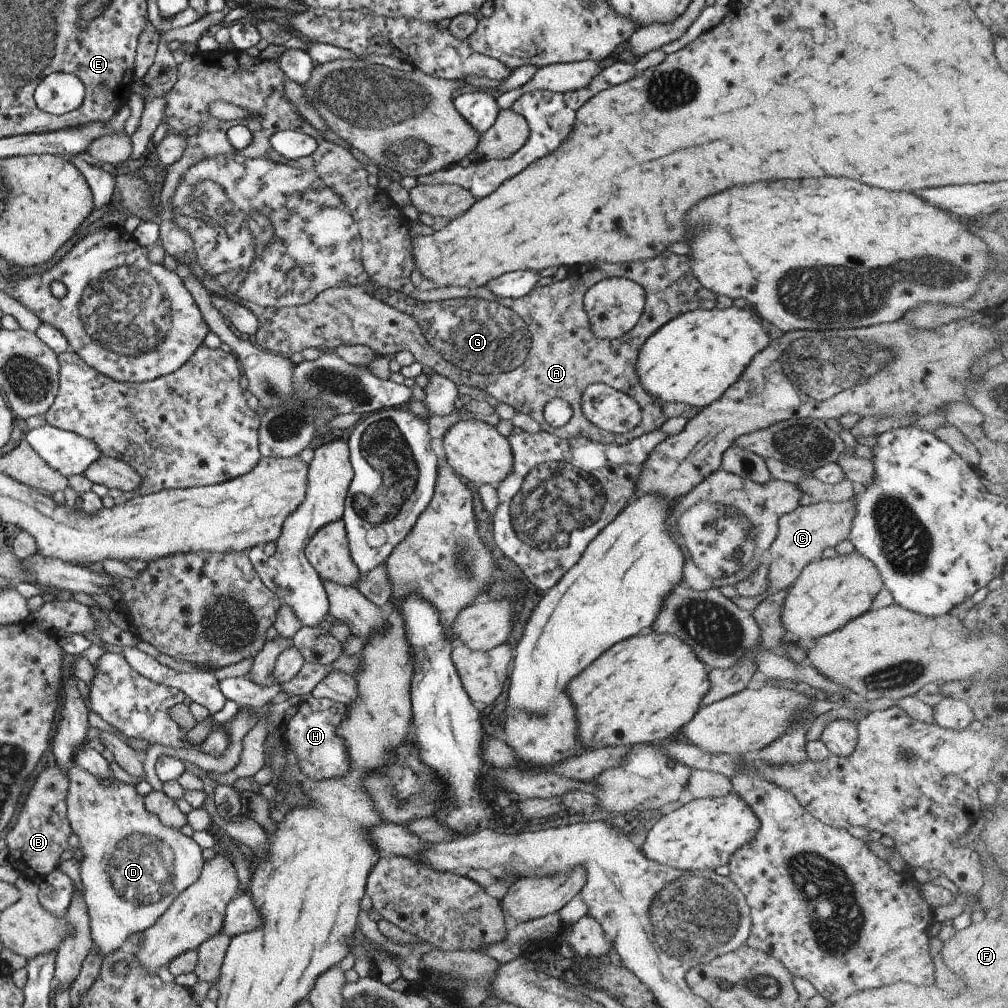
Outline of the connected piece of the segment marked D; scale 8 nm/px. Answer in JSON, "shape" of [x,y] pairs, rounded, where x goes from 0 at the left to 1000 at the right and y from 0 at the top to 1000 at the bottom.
{"shape":[[[72,759],[67,766],[68,770],[68,782],[66,789],[66,813],[69,817],[70,823],[79,832],[79,841],[83,845],[83,853],[81,853],[79,859],[79,875],[81,875],[82,881],[82,893],[85,897],[86,907],[88,910],[88,923],[90,925],[91,939],[97,943],[97,946],[105,949],[106,947],[112,946],[115,942],[118,942],[127,938],[127,933],[131,927],[135,925],[141,925],[149,919],[155,917],[155,913],[171,899],[171,895],[187,881],[190,879],[196,870],[198,869],[199,863],[203,853],[201,852],[201,842],[190,832],[183,828],[179,822],[169,821],[159,815],[159,812],[151,806],[147,806],[144,802],[143,790],[139,789],[134,780],[130,780],[121,777],[116,774],[115,777],[110,775],[99,775],[96,774],[90,767],[82,764],[76,759]]]}

